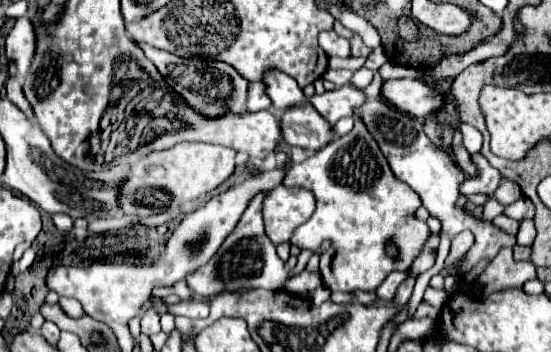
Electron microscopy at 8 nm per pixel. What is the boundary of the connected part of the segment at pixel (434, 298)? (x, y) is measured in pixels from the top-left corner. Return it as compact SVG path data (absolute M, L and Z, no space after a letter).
M426 288L424 302L428 302L434 308L442 308L444 302L446 302L446 292L444 290L434 290L434 288Z

